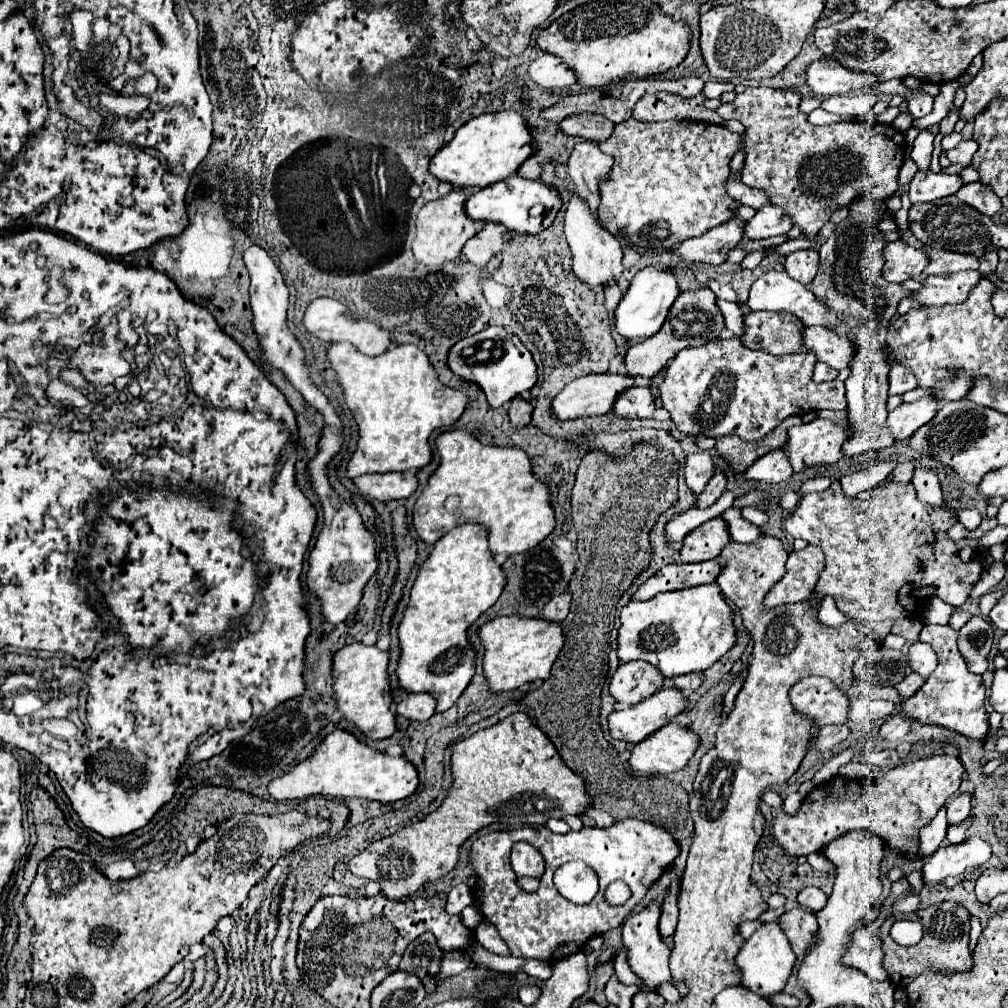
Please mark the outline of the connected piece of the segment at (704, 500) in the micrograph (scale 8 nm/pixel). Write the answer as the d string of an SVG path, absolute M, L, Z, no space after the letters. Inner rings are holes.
M717 472L717 474L713 474L711 482L707 482L705 490L697 496L693 508L707 508L707 506L711 506L711 504L723 494L725 484L727 484L727 476L725 476L725 472Z

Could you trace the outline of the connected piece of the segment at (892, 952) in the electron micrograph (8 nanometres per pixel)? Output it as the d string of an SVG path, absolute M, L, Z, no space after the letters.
M957 902L933 904L929 908L917 910L915 920L923 924L923 938L915 946L899 946L897 942L893 942L893 938L889 936L889 928L893 926L891 918L887 918L881 926L881 942L883 942L883 952L885 952L883 966L889 972L889 978L895 984L895 988L901 988L901 990L907 988L907 984L913 982L927 968L937 968L947 976L955 972L971 970L973 962L971 962L971 952L969 952L969 912L965 906Z

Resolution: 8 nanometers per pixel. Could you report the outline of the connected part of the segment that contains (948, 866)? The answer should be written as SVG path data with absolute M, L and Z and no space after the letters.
M967 838L961 844L941 846L931 858L925 860L923 884L927 890L937 890L943 878L963 874L967 868L985 868L991 858L991 844L983 838Z

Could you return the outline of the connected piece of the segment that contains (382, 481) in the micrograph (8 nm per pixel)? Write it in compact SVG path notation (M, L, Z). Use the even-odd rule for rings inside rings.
M385 472L385 474L363 474L353 480L363 496L387 502L405 500L417 490L415 472Z

